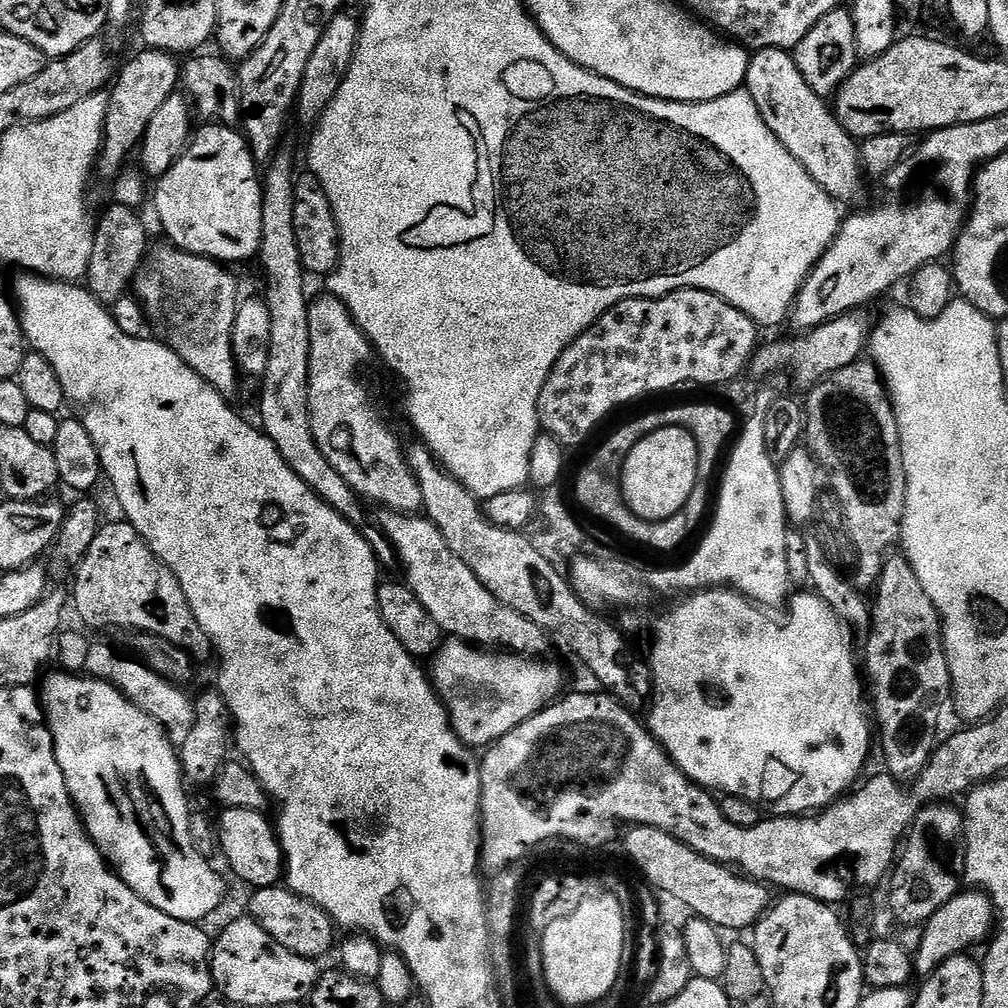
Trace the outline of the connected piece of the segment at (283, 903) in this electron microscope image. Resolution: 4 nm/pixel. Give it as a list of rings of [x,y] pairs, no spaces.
[[[287,886],[257,888],[251,894],[253,896],[246,908],[247,915],[256,920],[258,926],[262,926],[262,930],[266,930],[270,938],[274,938],[274,942],[286,946],[286,950],[304,956],[307,960],[319,961],[320,956],[326,955],[331,948],[333,951],[338,940],[338,928],[332,923],[326,910],[304,896],[299,896]]]

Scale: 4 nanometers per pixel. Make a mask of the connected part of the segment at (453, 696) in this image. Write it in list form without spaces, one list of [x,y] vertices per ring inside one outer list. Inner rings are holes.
[[[448,638],[431,657],[430,679],[463,744],[484,750],[514,726],[526,722],[561,695],[564,672],[548,658],[533,658],[507,650],[489,650],[467,640]],[[560,692],[560,693],[559,693]]]

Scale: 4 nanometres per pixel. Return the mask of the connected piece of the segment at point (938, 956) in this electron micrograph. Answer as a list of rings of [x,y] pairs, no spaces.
[[[962,890],[923,925],[924,937],[920,940],[920,949],[914,952],[915,971],[921,977],[928,976],[939,964],[946,962],[946,958],[967,953],[975,944],[983,945],[993,935],[996,923],[996,910],[983,891]]]

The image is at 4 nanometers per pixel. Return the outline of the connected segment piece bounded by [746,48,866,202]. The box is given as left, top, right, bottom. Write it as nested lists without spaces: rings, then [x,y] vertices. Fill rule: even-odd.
[[[761,48],[751,53],[748,62],[748,79],[746,91],[752,95],[754,106],[758,106],[758,114],[770,126],[770,130],[790,150],[790,154],[801,166],[822,186],[827,196],[837,202],[843,200],[856,200],[864,192],[866,173],[860,167],[860,149],[857,141],[836,120],[835,111],[830,107],[829,101],[823,96],[814,94],[810,90],[806,78],[802,78],[802,70],[794,62],[791,51],[783,48]]]

